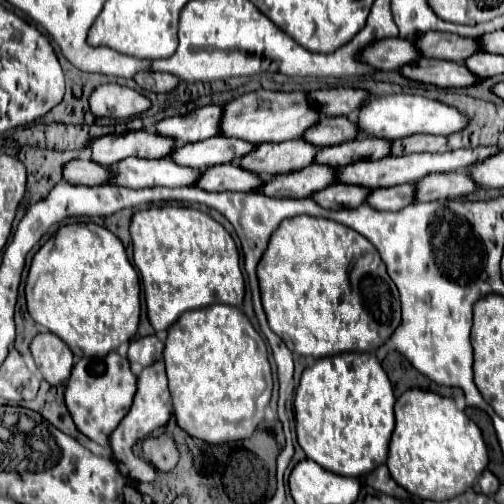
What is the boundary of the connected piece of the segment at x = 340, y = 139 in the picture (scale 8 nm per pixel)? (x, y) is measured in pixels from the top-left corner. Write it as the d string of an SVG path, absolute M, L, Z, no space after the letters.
M324 117L320 123L316 123L312 129L308 129L304 139L318 147L330 147L330 145L344 143L348 139L354 139L354 137L358 137L358 133L360 133L360 129L358 129L356 121L352 121L348 117Z

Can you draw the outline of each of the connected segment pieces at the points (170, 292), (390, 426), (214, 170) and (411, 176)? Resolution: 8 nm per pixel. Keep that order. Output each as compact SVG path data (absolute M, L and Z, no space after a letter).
M152 207L136 211L130 225L132 245L134 245L134 263L140 271L144 297L148 307L148 319L156 331L166 331L182 313L210 307L216 303L242 307L244 303L244 277L240 271L240 255L232 235L214 221L208 213L192 207Z
M340 353L334 357L318 359L312 367L302 373L300 385L296 389L294 411L296 411L296 435L306 457L344 477L362 477L376 467L384 465L388 459L388 443L394 431L394 403L390 379L376 355L372 353Z
M228 163L210 167L204 171L204 181L200 181L198 187L208 191L256 191L264 185L264 179L248 169L242 169L240 165Z
M478 147L478 149L456 149L444 153L416 153L416 155L402 155L402 157L388 157L386 161L358 161L356 165L340 167L340 181L342 183L356 183L370 189L378 187L394 187L400 183L416 183L430 173L452 173L464 171L470 165L482 163L494 155L498 155L502 147Z

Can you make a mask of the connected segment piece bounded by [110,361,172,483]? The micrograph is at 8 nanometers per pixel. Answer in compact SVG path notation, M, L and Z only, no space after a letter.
M156 361L150 367L144 367L142 373L138 375L138 391L132 403L132 409L128 411L128 415L124 417L124 421L116 427L116 431L110 437L110 445L112 445L112 457L120 469L122 475L134 479L134 481L142 481L142 483L150 483L154 481L154 467L146 461L142 461L140 457L136 457L132 453L132 445L150 435L154 429L158 427L166 427L172 415L172 407L170 407L170 391L168 391L168 381L166 381L166 369L162 361Z

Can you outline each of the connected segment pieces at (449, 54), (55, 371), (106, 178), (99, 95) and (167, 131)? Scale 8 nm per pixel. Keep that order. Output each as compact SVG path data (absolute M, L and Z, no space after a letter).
M424 33L416 43L420 45L420 49L424 49L424 57L440 57L460 63L482 51L478 39L466 39L454 33Z
M38 333L30 345L30 351L40 373L50 385L60 385L70 377L74 355L60 337L52 333Z
M74 159L66 163L64 179L76 185L106 185L112 179L112 171L96 161Z
M100 85L90 95L90 109L98 117L132 117L148 111L152 101L142 93L122 85Z
M206 105L200 107L188 115L182 117L170 117L156 125L158 133L164 133L166 137L176 137L180 145L204 141L210 137L218 137L220 123L222 123L224 107L222 105Z

